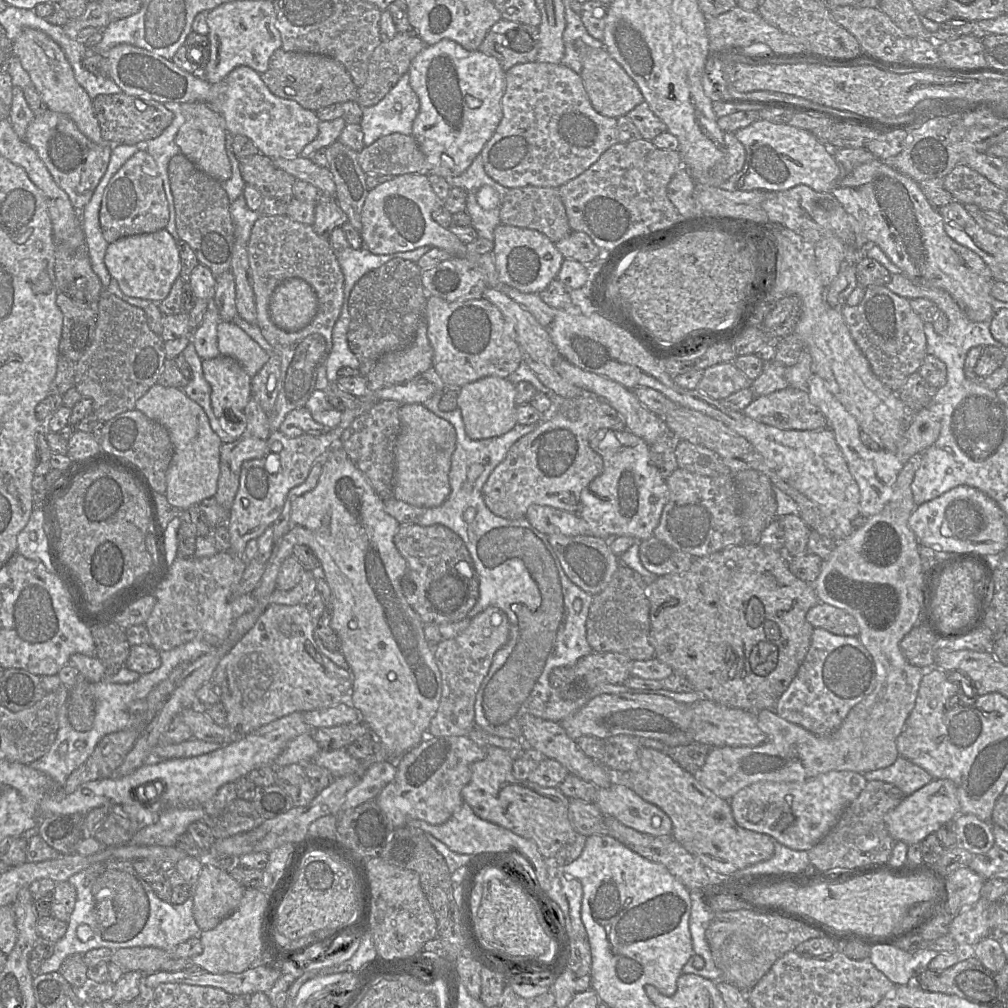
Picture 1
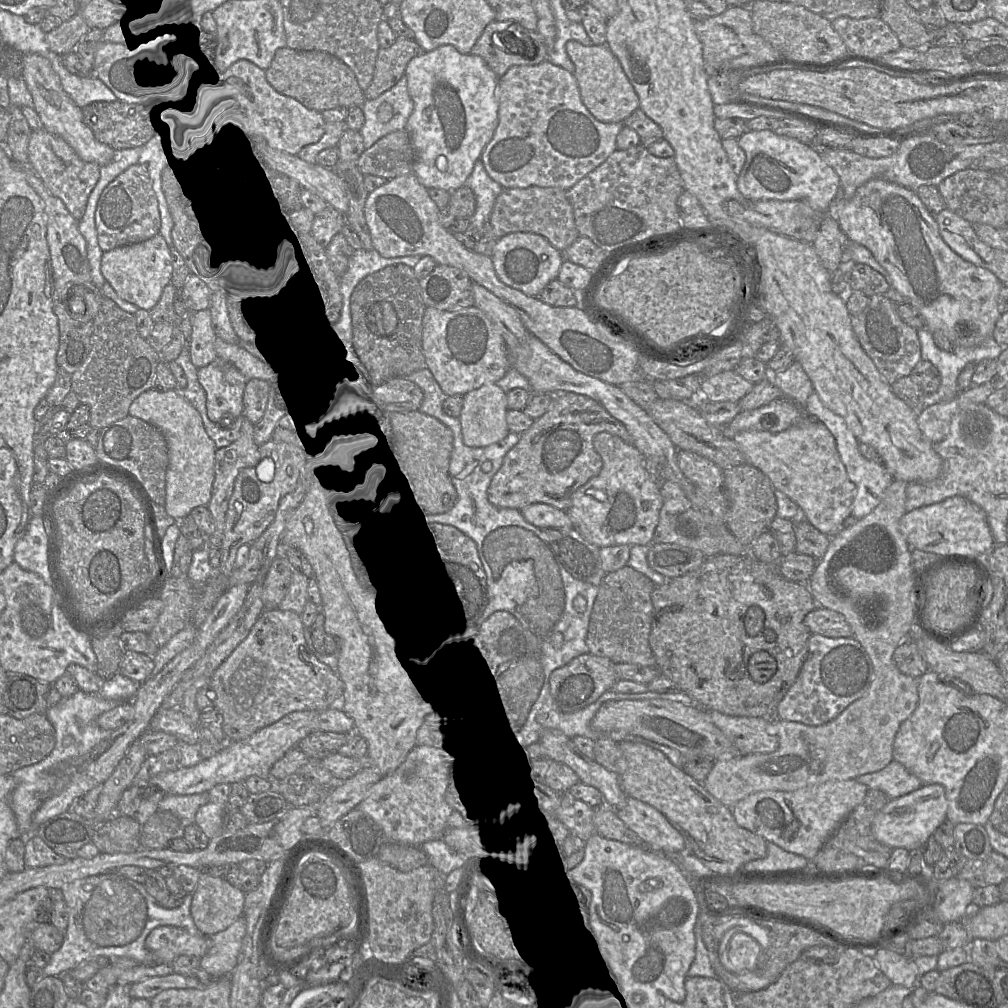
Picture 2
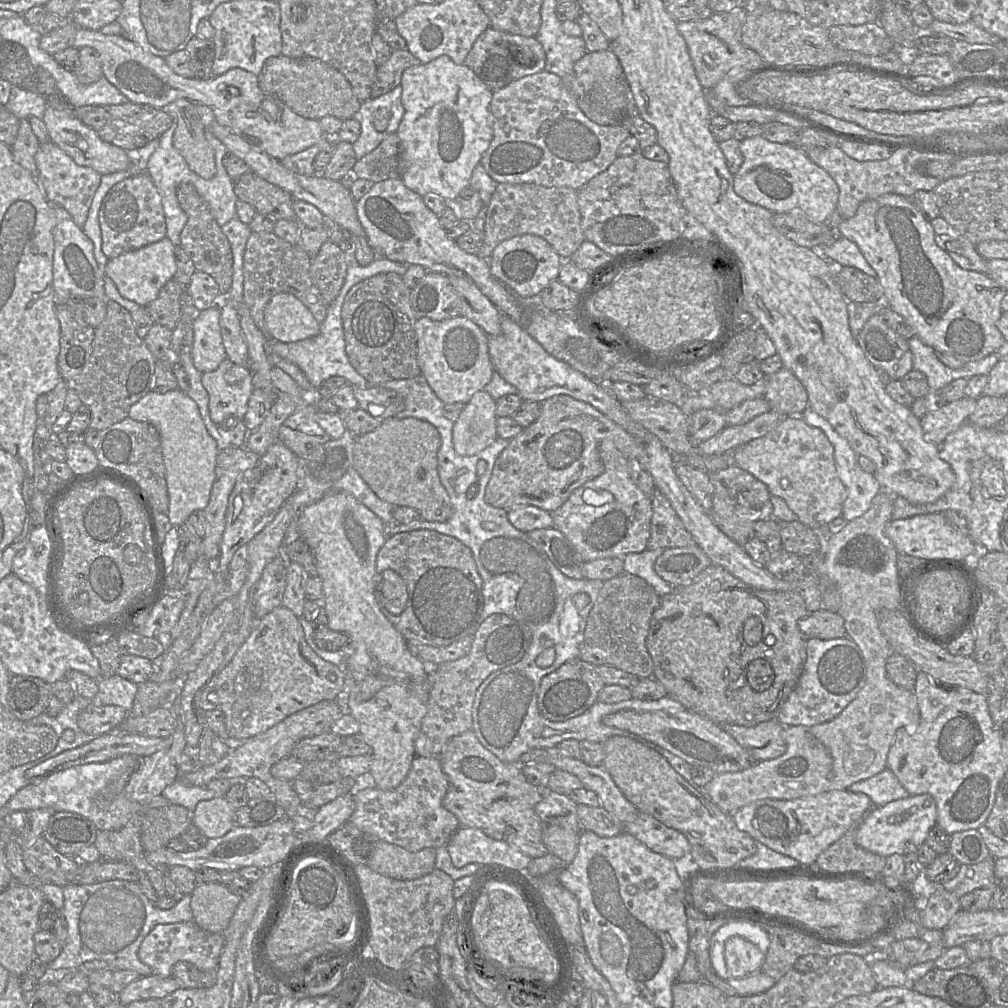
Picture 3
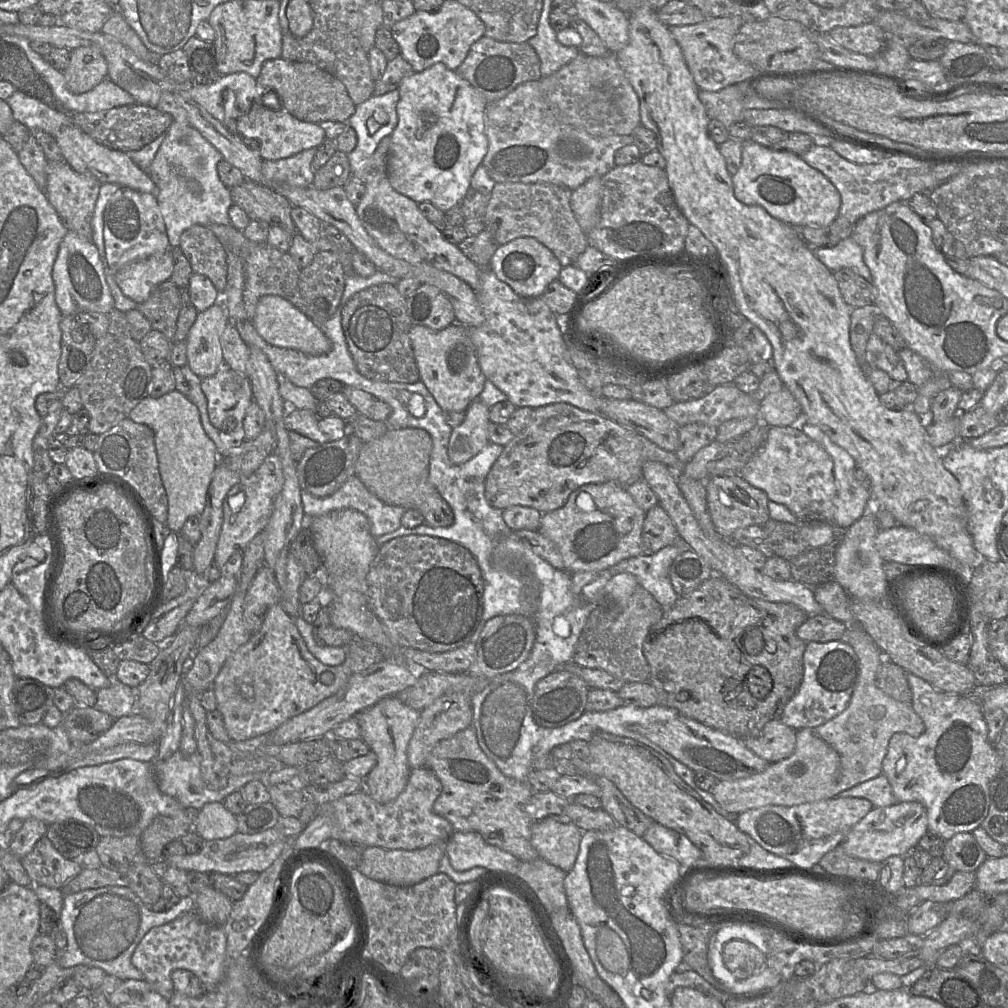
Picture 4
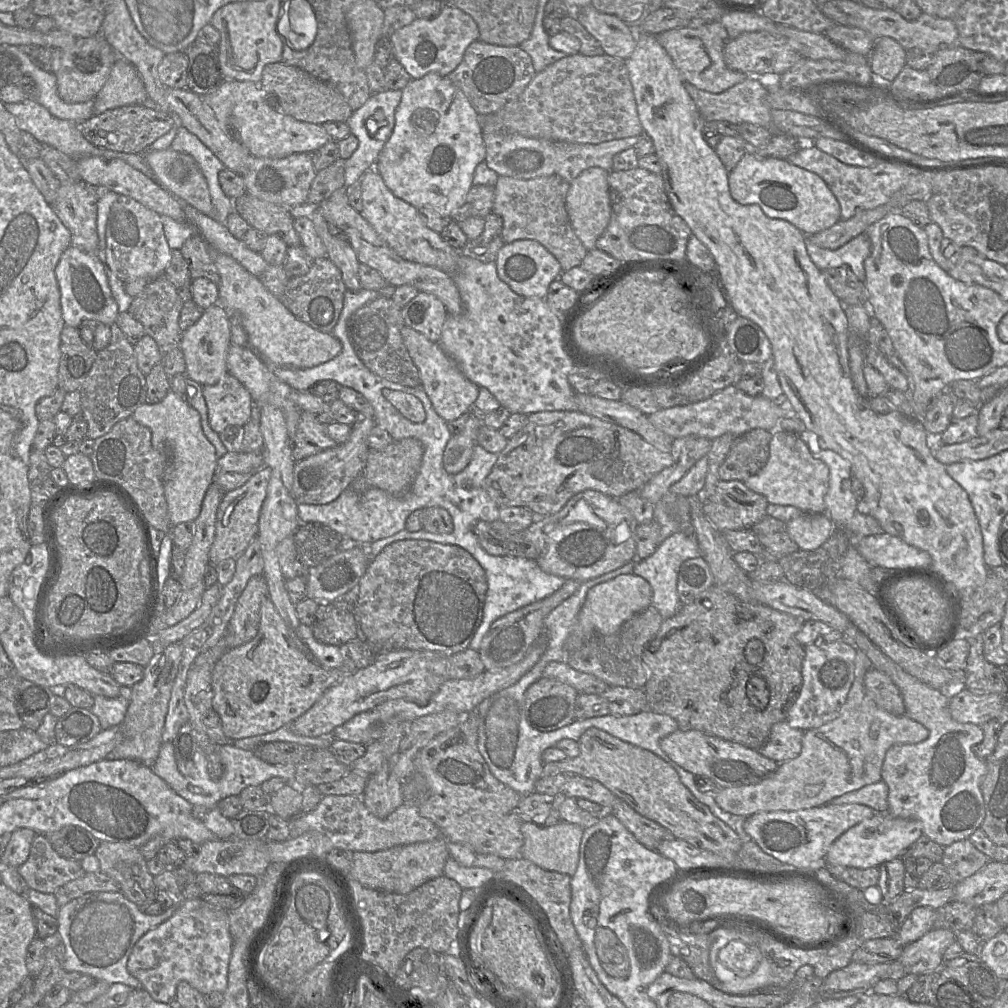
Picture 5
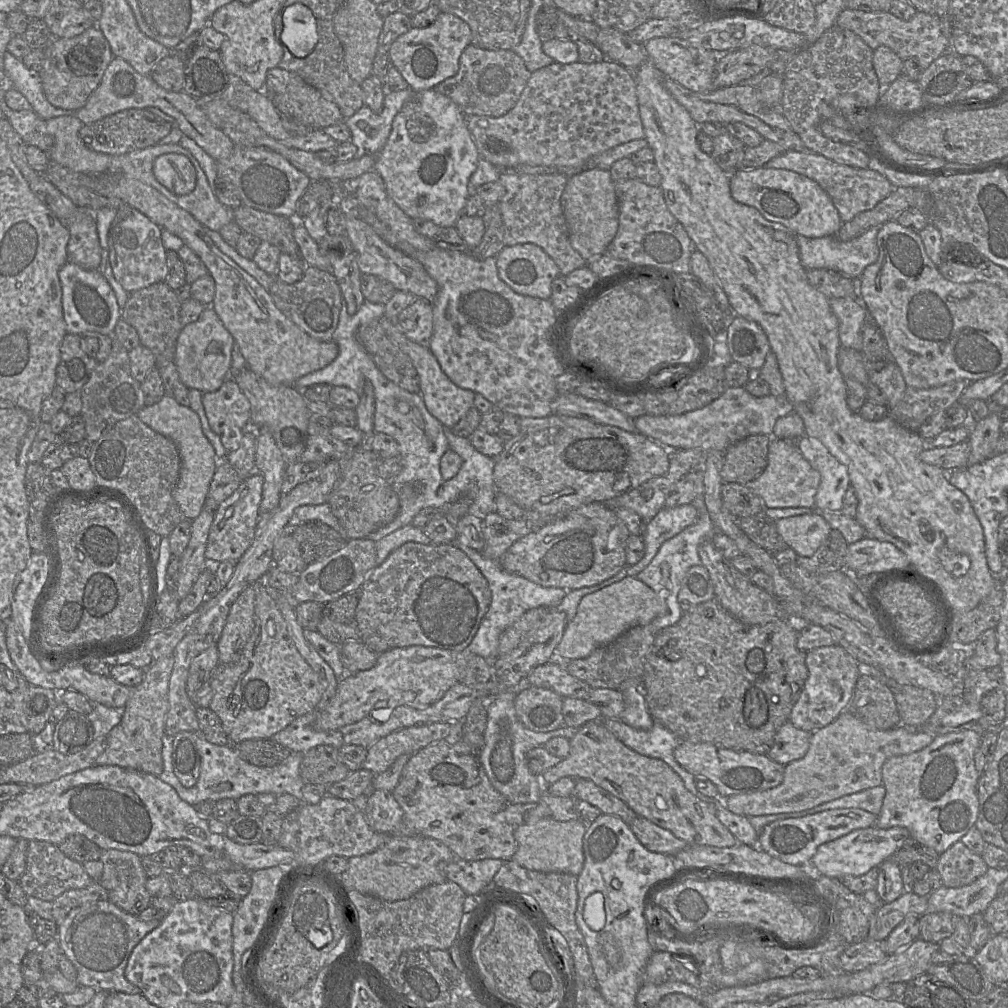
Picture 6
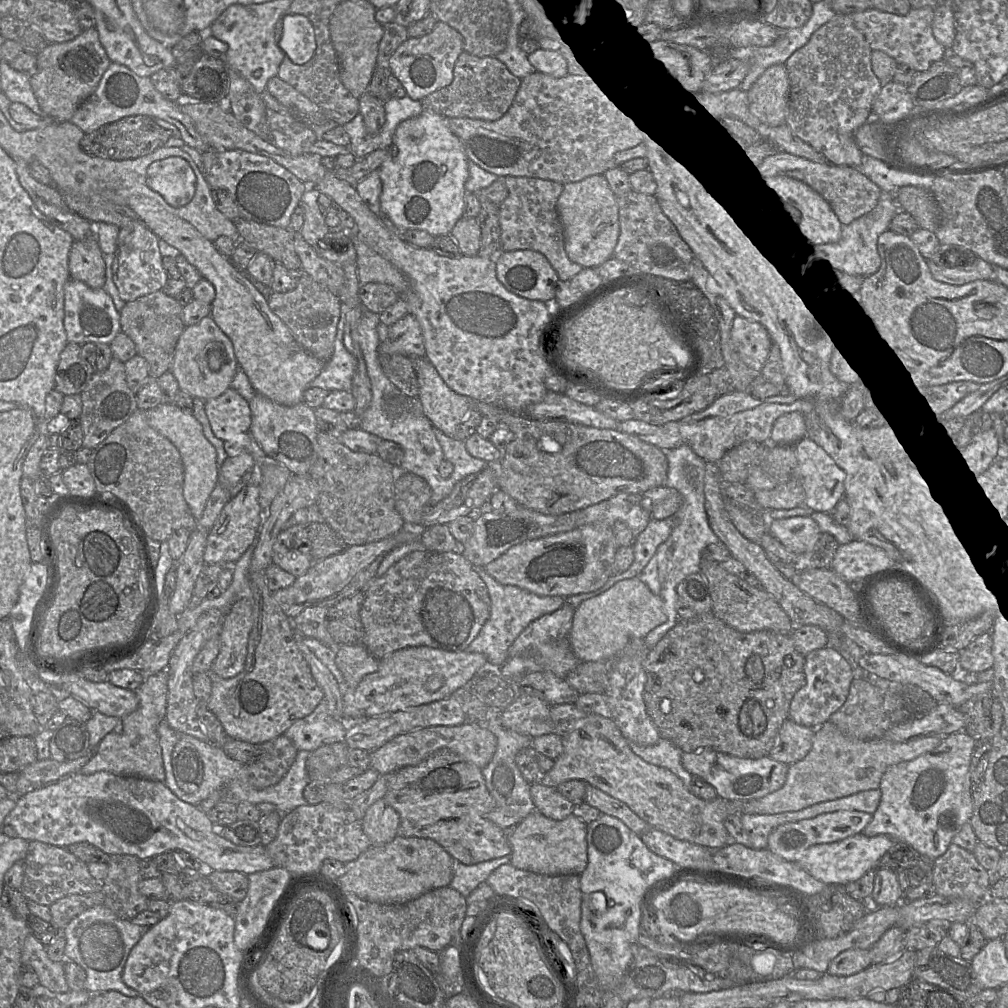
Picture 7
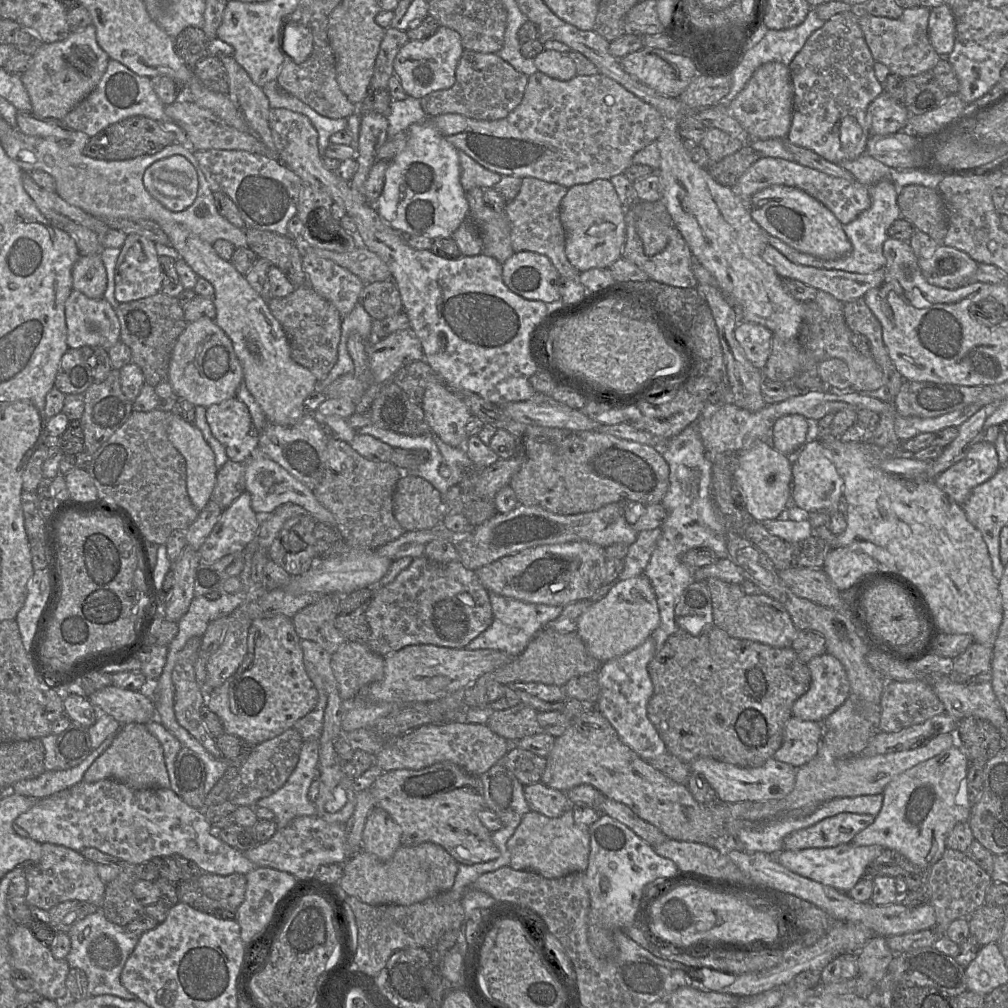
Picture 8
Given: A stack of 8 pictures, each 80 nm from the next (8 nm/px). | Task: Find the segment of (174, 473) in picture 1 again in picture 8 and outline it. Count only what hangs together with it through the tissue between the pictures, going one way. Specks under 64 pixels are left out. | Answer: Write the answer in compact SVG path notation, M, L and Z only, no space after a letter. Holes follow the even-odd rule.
M169 415L167 435L173 446L186 461L187 494L195 509L200 512L211 499L212 492L216 485L218 469L215 464L215 454L204 439L201 431L194 424L185 421L181 415Z

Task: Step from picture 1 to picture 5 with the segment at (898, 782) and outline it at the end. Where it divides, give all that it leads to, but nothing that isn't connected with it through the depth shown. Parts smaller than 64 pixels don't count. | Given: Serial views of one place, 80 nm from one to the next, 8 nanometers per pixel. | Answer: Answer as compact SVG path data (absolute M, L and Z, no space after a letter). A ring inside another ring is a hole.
M880 780L863 786L856 791L836 797L827 804L863 804L876 812L885 813L888 811L888 794L889 788L887 784Z

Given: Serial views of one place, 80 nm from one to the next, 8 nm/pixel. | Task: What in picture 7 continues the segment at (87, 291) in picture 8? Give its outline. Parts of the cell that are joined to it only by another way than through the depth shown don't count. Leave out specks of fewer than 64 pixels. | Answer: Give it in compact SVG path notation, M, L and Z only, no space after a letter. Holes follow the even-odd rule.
M95 236L73 242L68 267L71 279L81 281L92 289L104 287L106 267Z

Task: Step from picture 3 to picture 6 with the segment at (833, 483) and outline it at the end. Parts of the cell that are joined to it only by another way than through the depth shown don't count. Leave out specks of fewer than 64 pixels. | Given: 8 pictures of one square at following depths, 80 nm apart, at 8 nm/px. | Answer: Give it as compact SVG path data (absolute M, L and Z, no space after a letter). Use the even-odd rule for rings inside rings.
M771 437L767 465L755 480L746 484L763 502L765 508L815 508L815 495L821 482L818 471L803 457L797 440Z

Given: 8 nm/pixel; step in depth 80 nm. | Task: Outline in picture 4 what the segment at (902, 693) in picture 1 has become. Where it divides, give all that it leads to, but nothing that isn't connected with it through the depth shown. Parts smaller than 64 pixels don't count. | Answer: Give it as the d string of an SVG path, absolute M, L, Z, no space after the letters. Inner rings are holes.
M871 498L866 505L864 514L843 532L835 554L834 580L852 598L885 602L884 591L888 581L883 568L885 561L875 548L875 538L880 527L876 516L870 512L870 508L874 507L875 503L875 499ZM847 624L842 640L853 647L859 659L859 676L847 708L822 725L796 730L796 748L788 758L771 763L763 772L747 778L717 781L711 793L723 810L740 814L768 805L795 806L837 797L839 793L882 774L882 763L893 734L903 732L917 737L924 732L924 722L911 703L899 702L878 688L876 676L884 655L872 637L862 626Z

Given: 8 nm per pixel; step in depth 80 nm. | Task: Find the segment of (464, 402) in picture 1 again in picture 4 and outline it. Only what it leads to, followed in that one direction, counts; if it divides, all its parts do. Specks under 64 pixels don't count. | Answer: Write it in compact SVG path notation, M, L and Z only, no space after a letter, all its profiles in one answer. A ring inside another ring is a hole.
M480 400L473 401L466 410L464 421L452 429L448 457L456 465L476 456L489 443L489 409Z

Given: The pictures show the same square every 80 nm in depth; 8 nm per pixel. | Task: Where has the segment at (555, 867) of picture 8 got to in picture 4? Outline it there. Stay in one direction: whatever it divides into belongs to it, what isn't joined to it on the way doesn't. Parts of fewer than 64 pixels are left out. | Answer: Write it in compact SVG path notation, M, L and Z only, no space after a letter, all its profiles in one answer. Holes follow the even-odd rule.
M552 819L534 821L531 825L531 844L539 858L569 872L579 853L583 831L573 823Z

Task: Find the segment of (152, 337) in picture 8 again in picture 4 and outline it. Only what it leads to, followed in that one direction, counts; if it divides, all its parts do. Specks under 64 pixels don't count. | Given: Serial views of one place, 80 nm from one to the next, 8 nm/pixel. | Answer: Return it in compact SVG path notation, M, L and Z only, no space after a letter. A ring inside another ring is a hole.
M171 280L157 285L137 309L150 321L152 330L161 332L172 344L182 309L180 288Z

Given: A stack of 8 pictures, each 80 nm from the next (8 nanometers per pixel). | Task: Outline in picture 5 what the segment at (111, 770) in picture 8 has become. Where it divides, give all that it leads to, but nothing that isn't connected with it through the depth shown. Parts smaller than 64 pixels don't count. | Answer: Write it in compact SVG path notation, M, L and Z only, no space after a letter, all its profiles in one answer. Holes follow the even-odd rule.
M181 642L172 643L165 648L156 648L150 662L144 667L144 677L125 690L128 709L121 723L123 739L105 759L127 759L152 767L159 755L162 744L162 731L168 711L174 679L182 657Z

